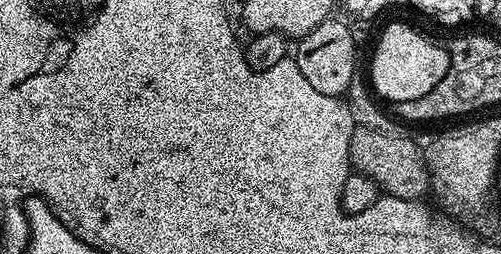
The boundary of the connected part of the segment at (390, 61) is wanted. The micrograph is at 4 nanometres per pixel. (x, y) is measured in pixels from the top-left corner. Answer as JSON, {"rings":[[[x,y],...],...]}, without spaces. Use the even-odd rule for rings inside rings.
{"rings":[[[390,23],[383,29],[374,47],[368,83],[379,100],[387,99],[391,105],[397,105],[404,101],[416,101],[416,97],[424,97],[424,93],[432,93],[449,68],[450,52],[443,44],[441,47],[433,43],[428,36],[421,35],[406,23]]]}

